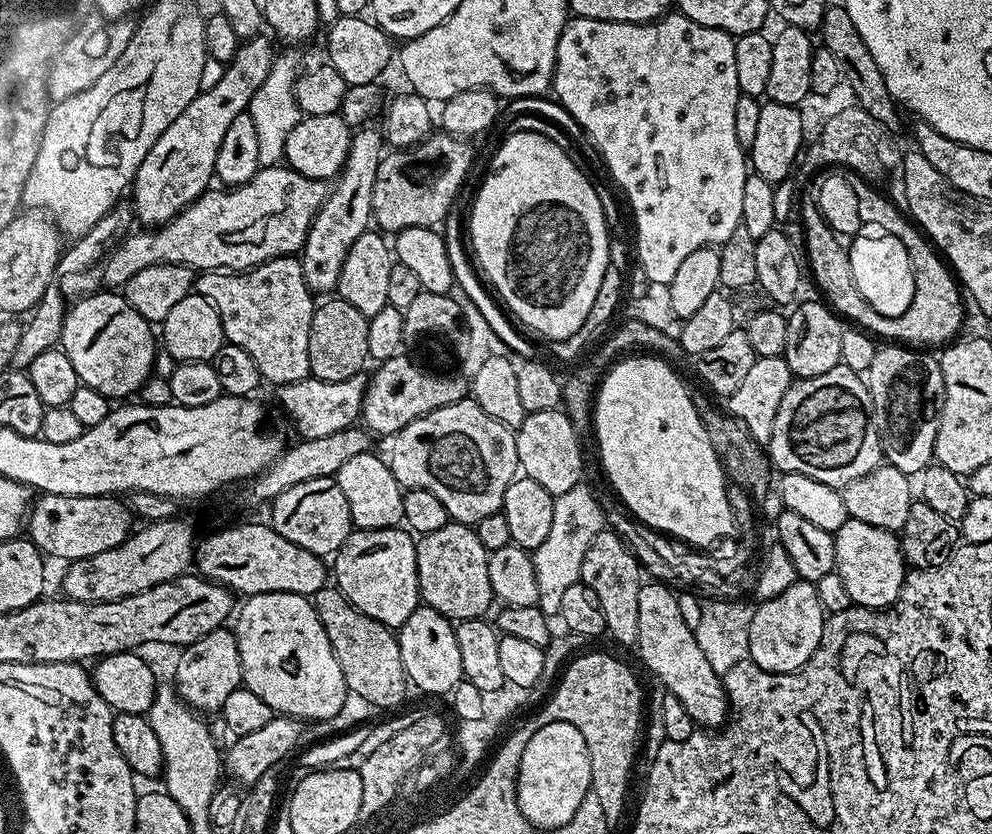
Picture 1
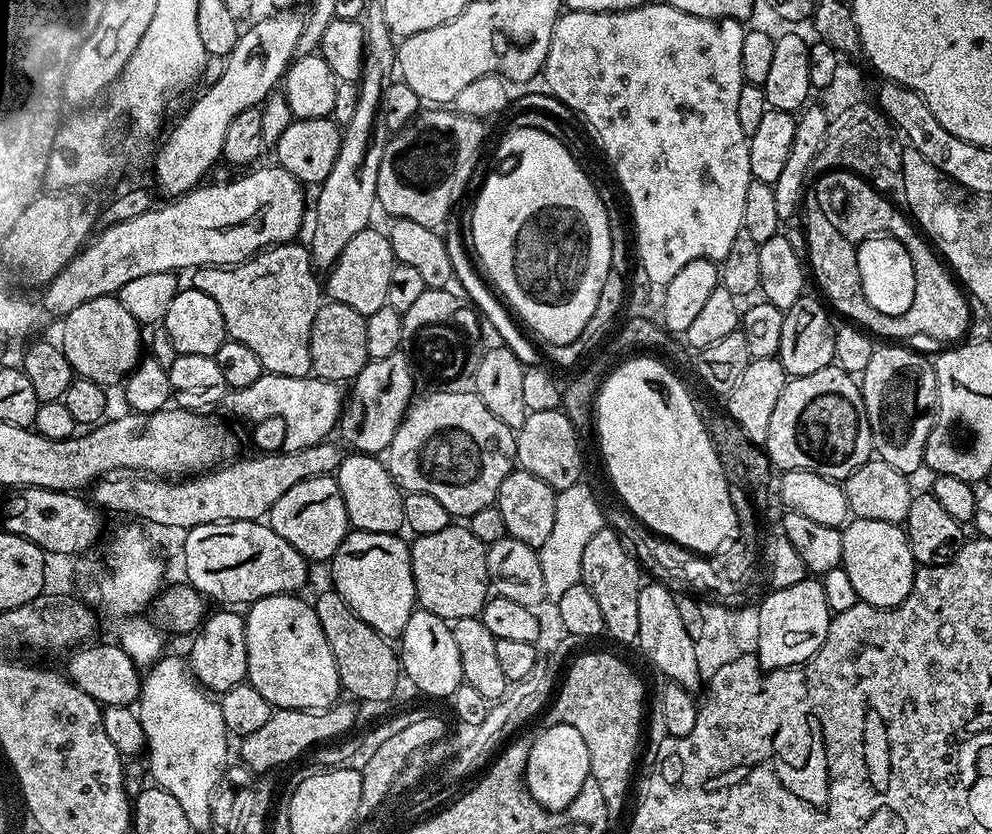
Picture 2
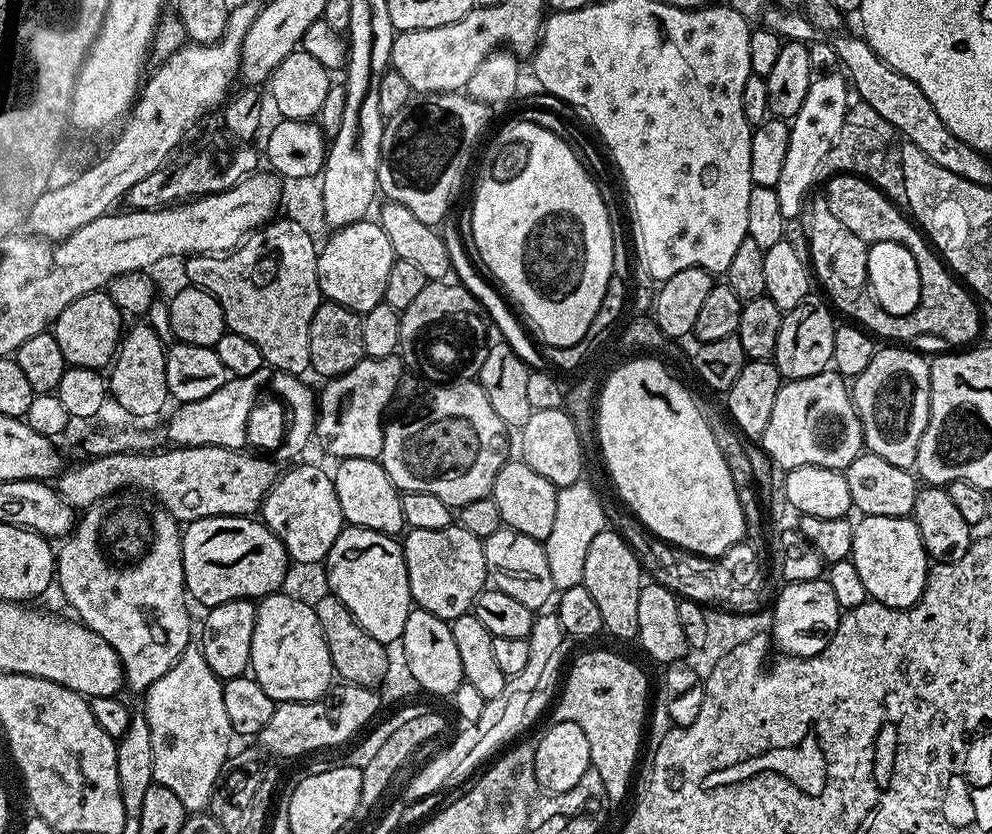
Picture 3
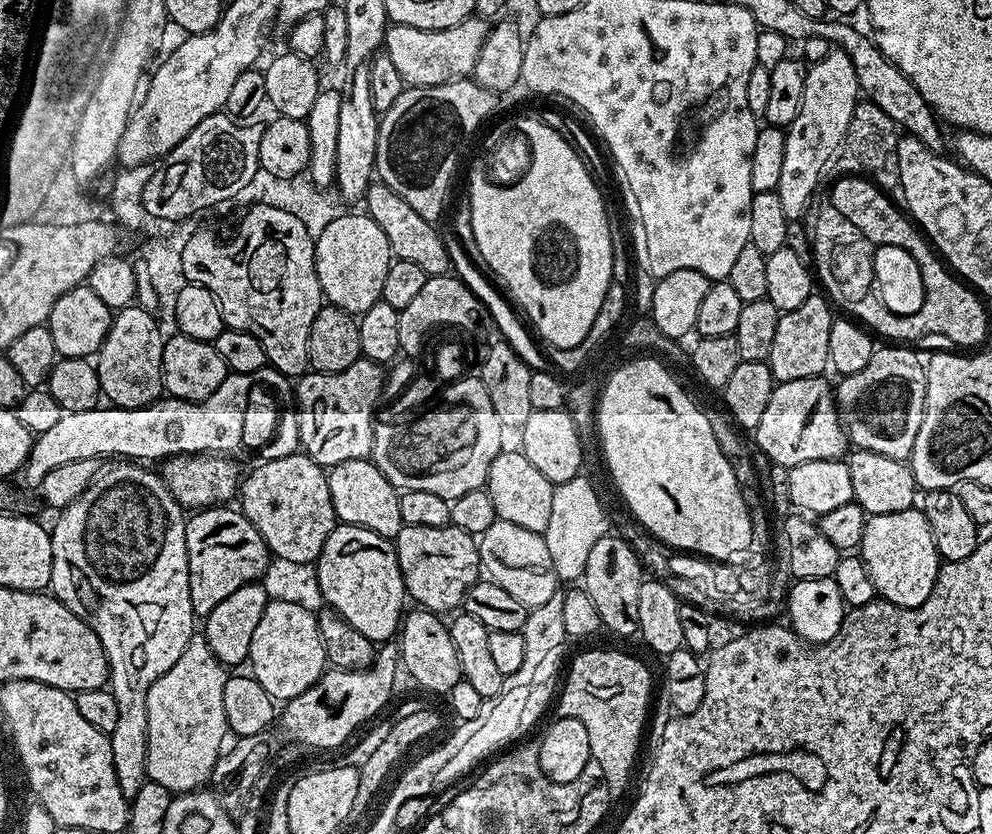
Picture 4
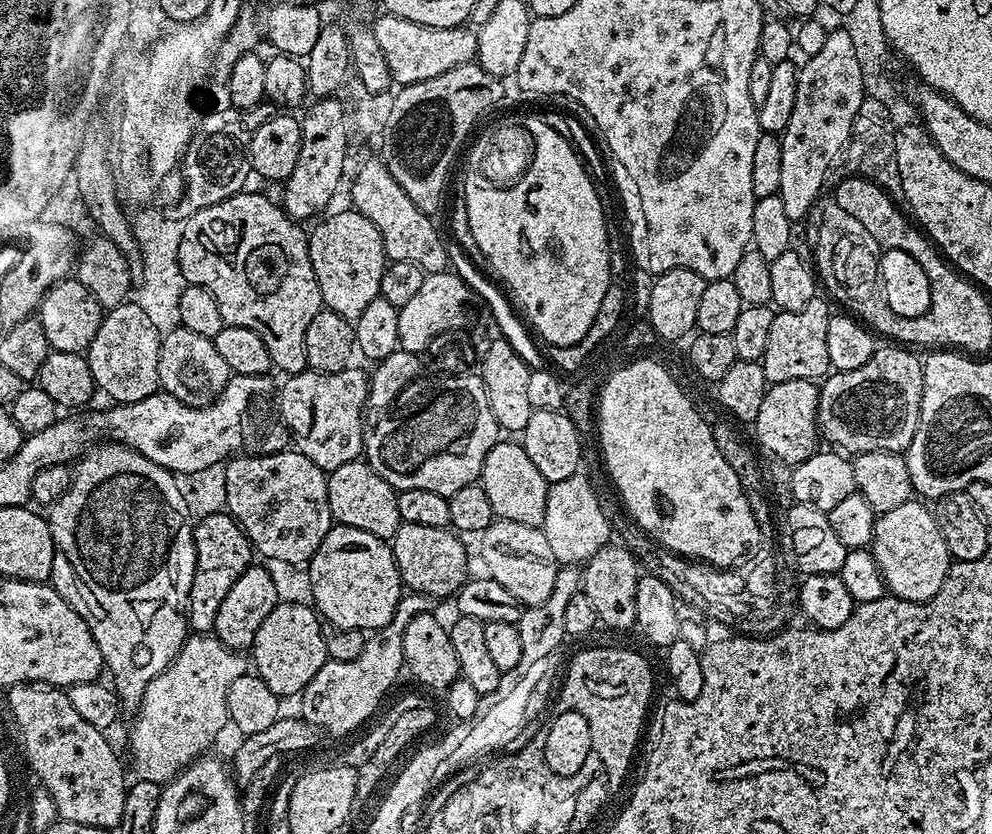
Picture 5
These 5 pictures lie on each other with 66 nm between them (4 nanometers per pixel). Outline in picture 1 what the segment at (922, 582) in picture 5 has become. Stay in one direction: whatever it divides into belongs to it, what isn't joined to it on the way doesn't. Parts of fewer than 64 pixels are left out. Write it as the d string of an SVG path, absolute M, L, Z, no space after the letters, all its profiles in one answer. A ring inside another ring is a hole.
M849 518L834 535L834 570L842 578L853 605L864 610L887 610L895 604L904 591L906 579L906 565L897 533Z

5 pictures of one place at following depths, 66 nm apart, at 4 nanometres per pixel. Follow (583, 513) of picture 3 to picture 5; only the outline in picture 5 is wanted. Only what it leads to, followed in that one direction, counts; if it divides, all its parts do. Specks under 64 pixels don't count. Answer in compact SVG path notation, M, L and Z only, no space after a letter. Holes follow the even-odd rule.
M577 474L570 478L562 478L562 482L551 485L546 498L546 518L543 525L546 542L550 542L550 550L554 553L557 565L583 565L598 550L602 550L613 539L614 533L591 486L589 477Z

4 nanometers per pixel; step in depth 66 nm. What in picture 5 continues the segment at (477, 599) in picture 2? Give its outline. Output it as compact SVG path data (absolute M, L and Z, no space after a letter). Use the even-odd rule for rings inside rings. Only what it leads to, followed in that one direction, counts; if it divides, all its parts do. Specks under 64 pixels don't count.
M401 523L400 529L396 531L390 542L390 547L400 571L403 587L433 598L455 597L456 591L470 576L468 552L459 539L463 540L451 527L439 528Z

